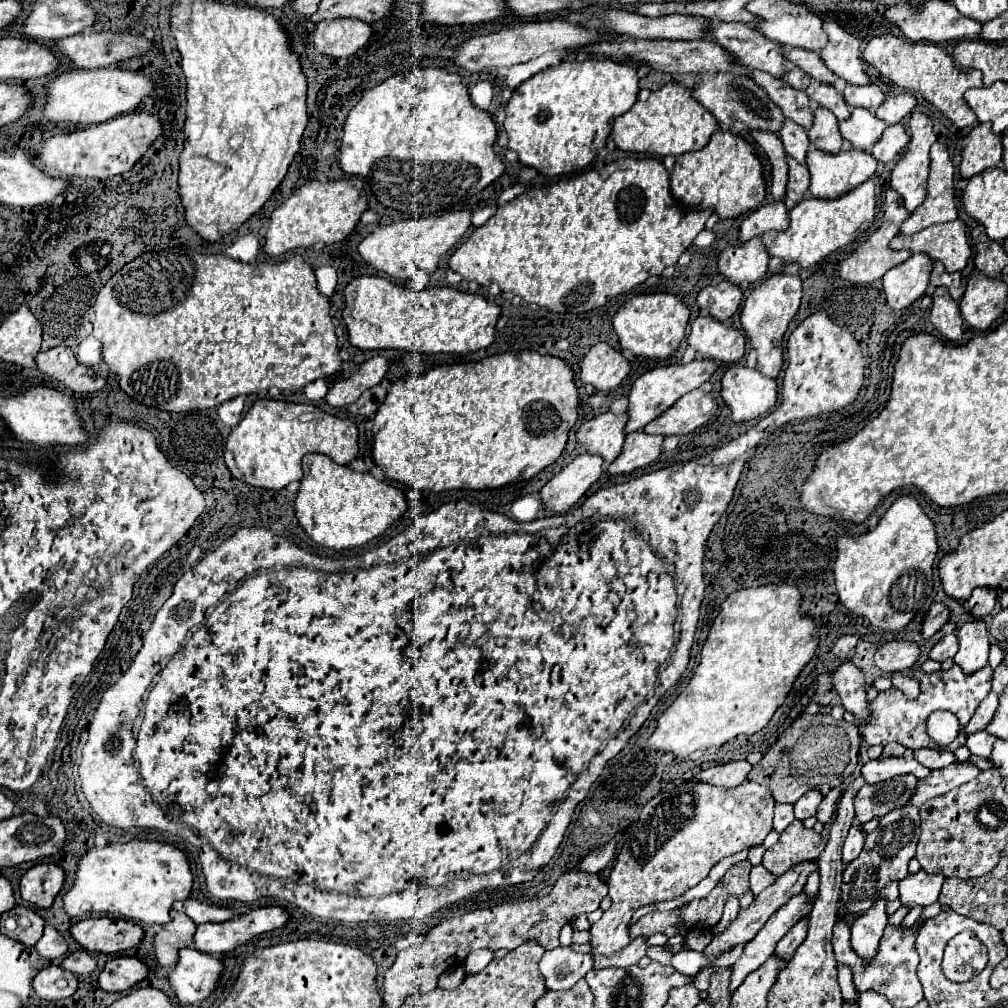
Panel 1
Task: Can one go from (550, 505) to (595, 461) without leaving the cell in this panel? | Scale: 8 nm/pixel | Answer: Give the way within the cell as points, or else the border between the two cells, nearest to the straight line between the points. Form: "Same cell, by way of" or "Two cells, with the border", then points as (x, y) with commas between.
Same cell, by way of (570, 487)

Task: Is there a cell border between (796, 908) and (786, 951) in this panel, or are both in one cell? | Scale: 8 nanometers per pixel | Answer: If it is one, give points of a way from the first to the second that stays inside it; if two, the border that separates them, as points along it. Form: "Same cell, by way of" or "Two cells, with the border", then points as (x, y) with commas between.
Two cells, with the border (774, 954), (777, 943), (779, 943), (779, 941), (795, 926), (795, 923), (798, 923), (804, 916), (808, 917)

